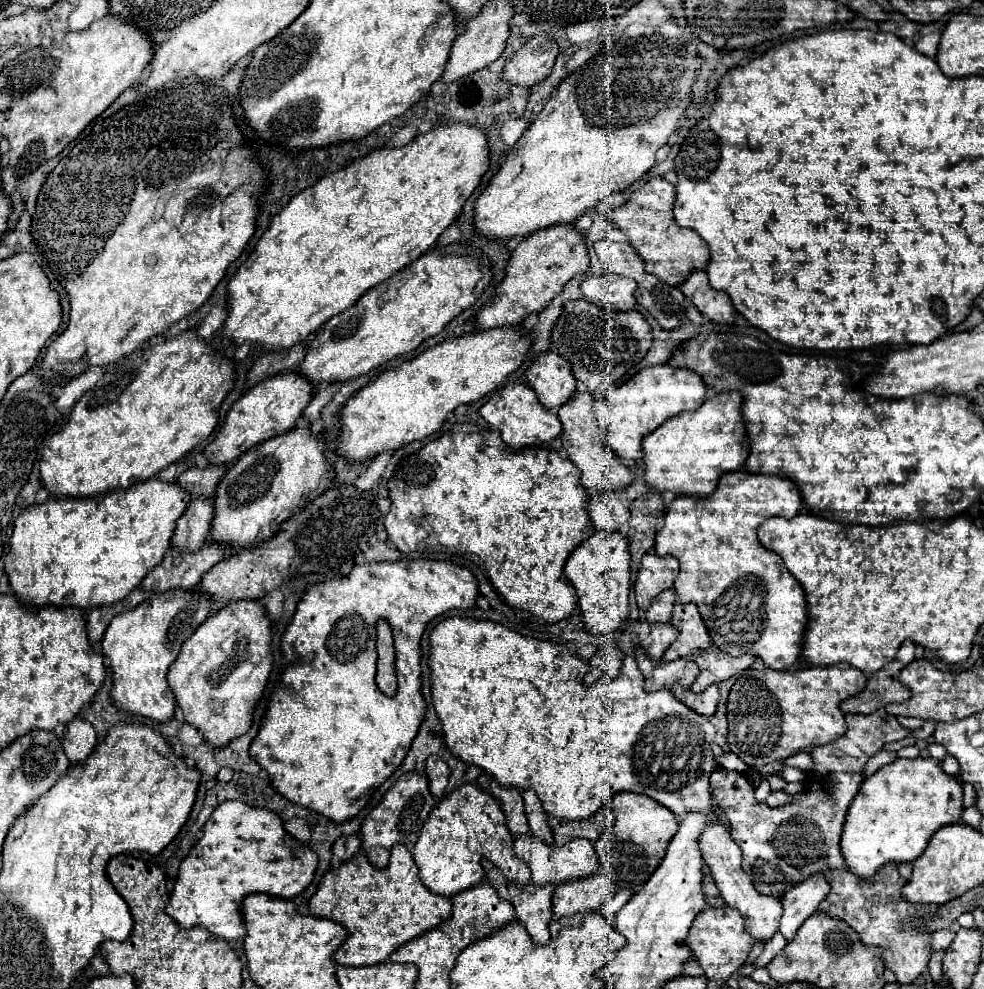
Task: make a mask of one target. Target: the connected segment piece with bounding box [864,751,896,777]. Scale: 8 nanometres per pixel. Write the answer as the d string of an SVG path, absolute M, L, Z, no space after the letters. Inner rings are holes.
M880 751L880 753L876 753L872 759L868 759L866 769L864 769L864 777L872 775L874 771L878 771L882 765L890 763L892 759L896 759L896 755L894 755L894 753L890 753L890 751Z

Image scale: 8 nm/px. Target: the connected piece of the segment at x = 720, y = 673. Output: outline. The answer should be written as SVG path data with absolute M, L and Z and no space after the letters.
M710 647L708 651L694 651L692 657L696 665L700 667L700 675L692 683L692 691L696 693L704 691L712 683L720 683L728 677L734 677L736 673L748 669L756 661L754 655L734 657L734 655L720 651L718 647Z

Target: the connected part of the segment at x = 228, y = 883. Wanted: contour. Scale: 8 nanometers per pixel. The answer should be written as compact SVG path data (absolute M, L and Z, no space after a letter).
M224 801L214 809L204 825L204 835L182 861L166 913L180 927L204 925L224 941L244 939L244 897L250 893L270 893L294 899L312 883L316 865L316 853L306 843L288 835L276 813L250 807L242 801Z

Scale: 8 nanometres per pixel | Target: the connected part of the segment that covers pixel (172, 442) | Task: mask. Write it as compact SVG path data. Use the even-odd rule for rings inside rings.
M196 329L152 343L124 361L108 365L104 377L72 407L68 423L44 445L40 459L42 487L58 499L80 499L108 495L110 491L128 489L156 477L214 431L220 403L232 389L232 383L234 363L212 353L208 343L196 337Z

